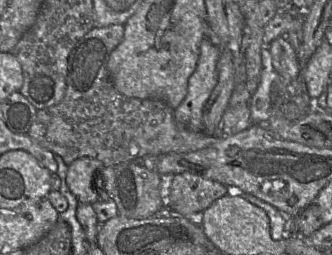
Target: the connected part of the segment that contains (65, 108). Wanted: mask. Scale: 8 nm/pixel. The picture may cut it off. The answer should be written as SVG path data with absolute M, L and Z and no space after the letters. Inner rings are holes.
M124 25L106 27L94 26L73 47L67 63L67 89L64 98L55 106L38 110L28 135L54 155L61 156L70 166L82 157L100 160L105 166L116 166L123 162L140 161L154 168L154 160L167 153L185 153L211 146L218 135L195 132L180 125L174 117L174 109L160 99L127 97L115 88L109 71L108 60L111 52L120 44Z

